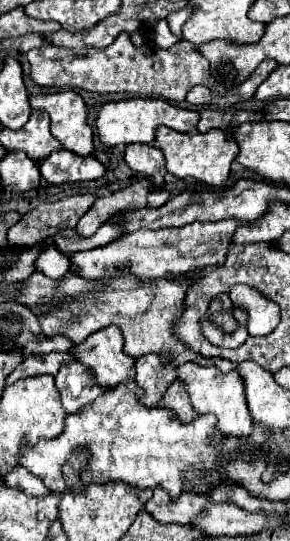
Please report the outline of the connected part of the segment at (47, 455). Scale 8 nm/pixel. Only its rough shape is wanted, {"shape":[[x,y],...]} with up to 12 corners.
{"shape":[[133,382],[69,414],[19,464],[57,494],[83,484],[209,488],[213,414],[181,424]]}

